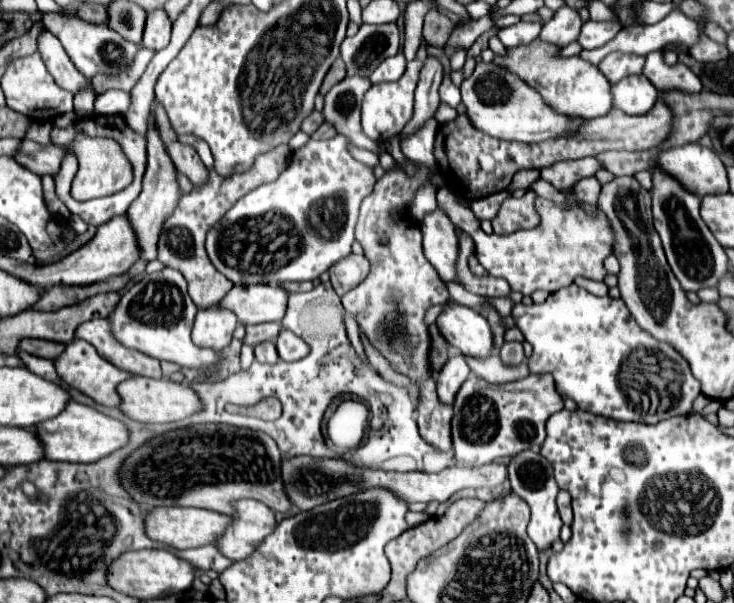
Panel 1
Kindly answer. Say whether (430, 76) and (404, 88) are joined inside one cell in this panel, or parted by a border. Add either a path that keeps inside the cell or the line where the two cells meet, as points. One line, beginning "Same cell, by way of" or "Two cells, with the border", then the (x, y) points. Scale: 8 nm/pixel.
Two cells, with the border (399, 135), (403, 132), (406, 124), (412, 119), (414, 113), (415, 91), (423, 62)

